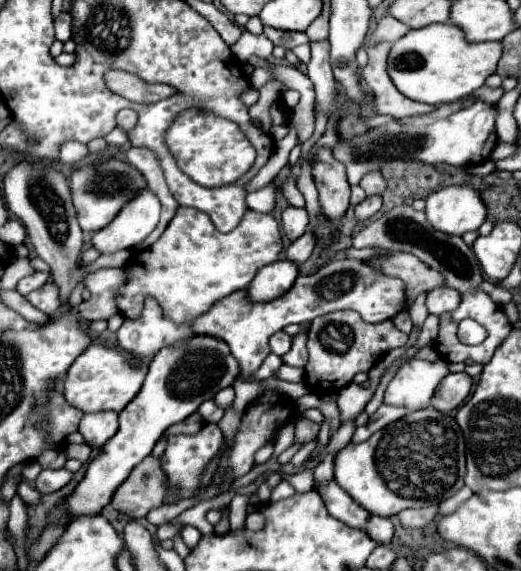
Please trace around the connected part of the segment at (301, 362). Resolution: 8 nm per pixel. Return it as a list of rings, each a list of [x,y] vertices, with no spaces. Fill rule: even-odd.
[[[306,332],[294,336],[294,342],[292,342],[292,350],[288,354],[282,356],[282,362],[288,364],[288,366],[298,366],[298,368],[304,368],[306,362],[308,362],[308,350],[306,350]]]

